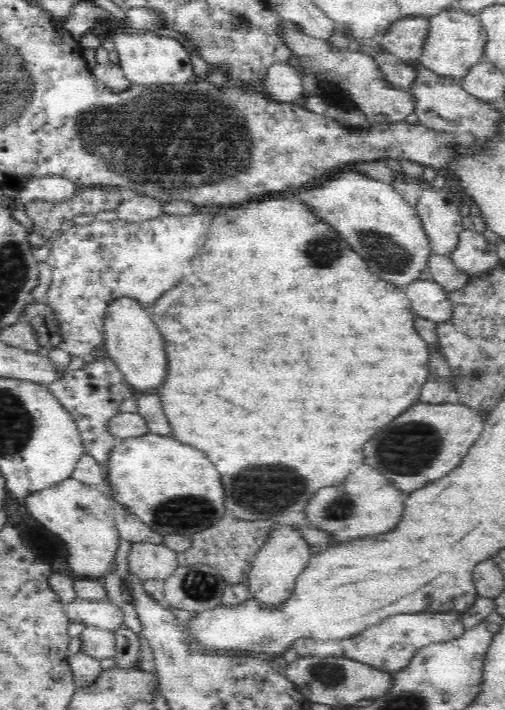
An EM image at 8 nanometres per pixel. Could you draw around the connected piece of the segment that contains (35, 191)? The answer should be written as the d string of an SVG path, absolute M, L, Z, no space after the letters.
M44 176L38 179L22 181L18 187L10 188L10 199L26 204L34 200L46 203L61 203L74 195L77 185L61 176Z

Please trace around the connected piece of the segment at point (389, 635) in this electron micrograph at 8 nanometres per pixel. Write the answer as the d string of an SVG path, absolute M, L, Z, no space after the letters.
M454 610L441 613L420 612L420 614L398 614L380 620L380 624L362 629L360 634L346 640L316 640L316 638L298 637L292 647L298 655L317 657L344 657L366 664L380 672L396 673L404 668L413 654L424 645L441 643L460 638L467 629L462 613Z

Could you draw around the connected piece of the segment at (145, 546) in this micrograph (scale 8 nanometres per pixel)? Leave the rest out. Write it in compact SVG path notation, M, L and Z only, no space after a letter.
M150 542L132 543L127 558L128 570L143 581L166 580L179 566L177 551Z

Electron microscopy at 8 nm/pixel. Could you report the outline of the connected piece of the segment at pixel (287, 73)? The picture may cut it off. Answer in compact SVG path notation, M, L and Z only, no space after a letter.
M288 63L271 65L262 84L263 90L272 95L274 100L287 103L302 102L301 74Z

